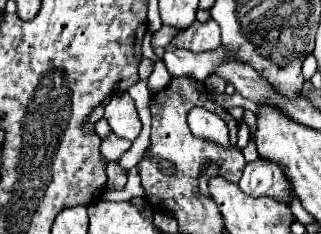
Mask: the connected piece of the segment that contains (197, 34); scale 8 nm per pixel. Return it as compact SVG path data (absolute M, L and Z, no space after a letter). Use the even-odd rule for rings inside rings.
M215 20L195 22L187 30L181 30L173 40L177 48L185 48L191 52L207 52L221 46L219 40L219 24Z

